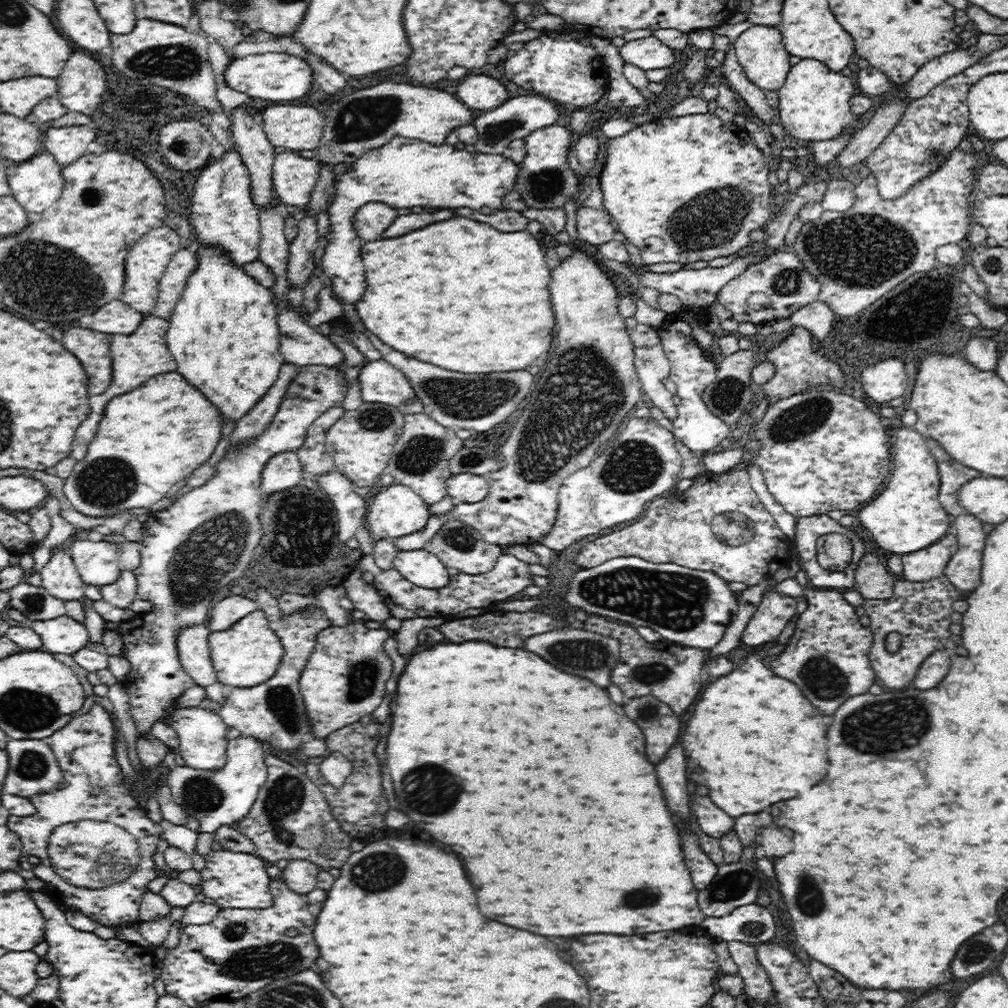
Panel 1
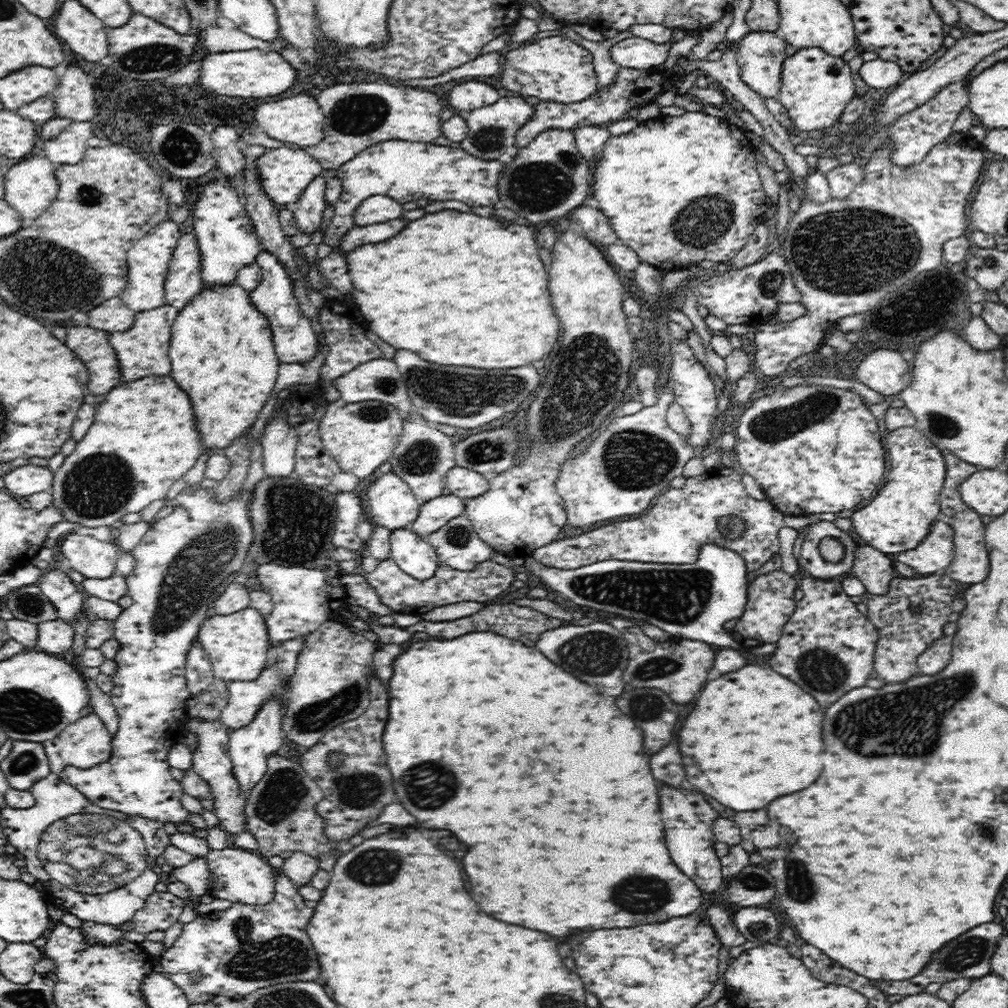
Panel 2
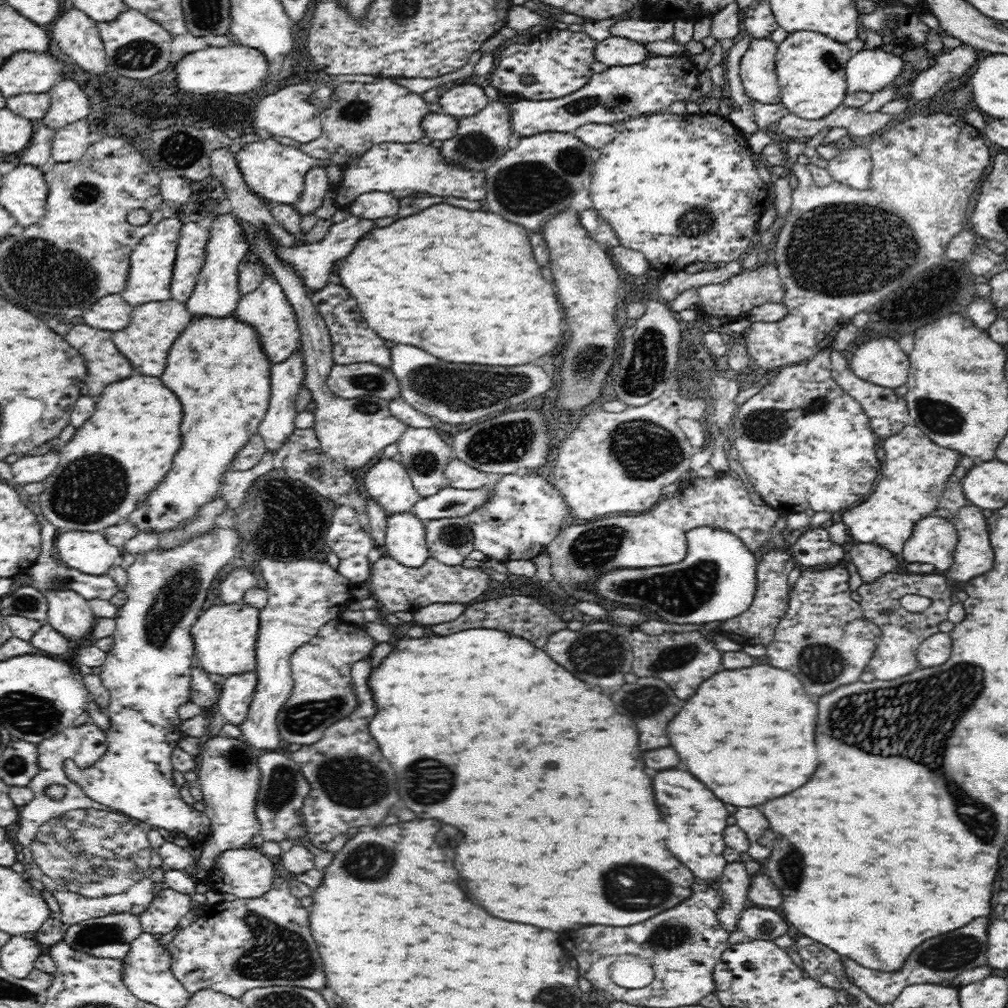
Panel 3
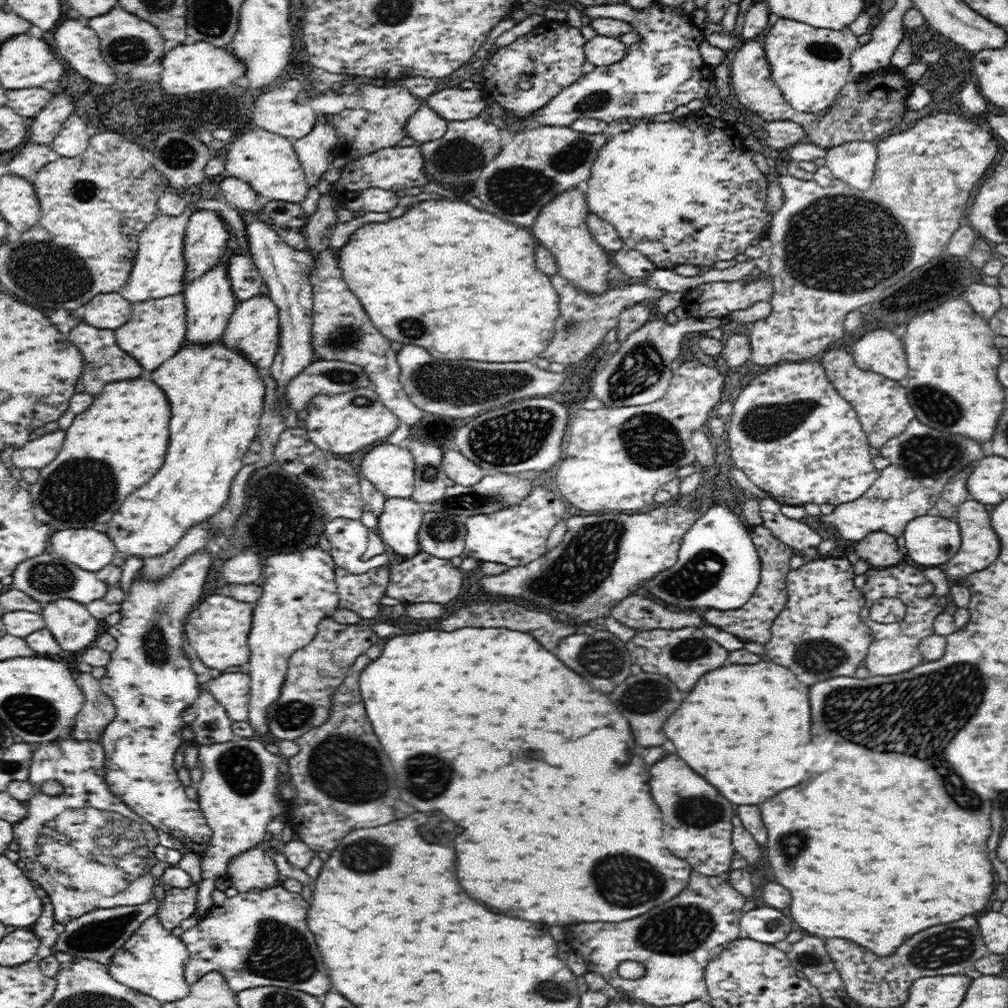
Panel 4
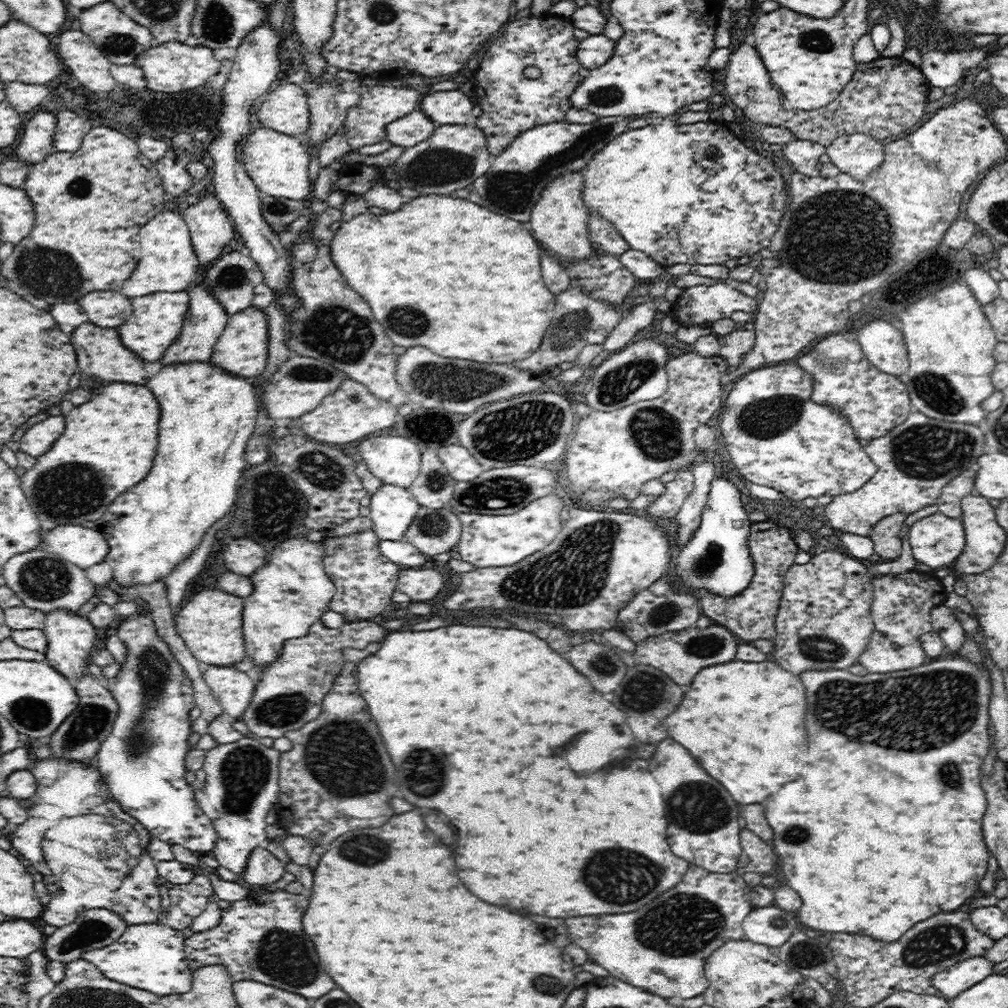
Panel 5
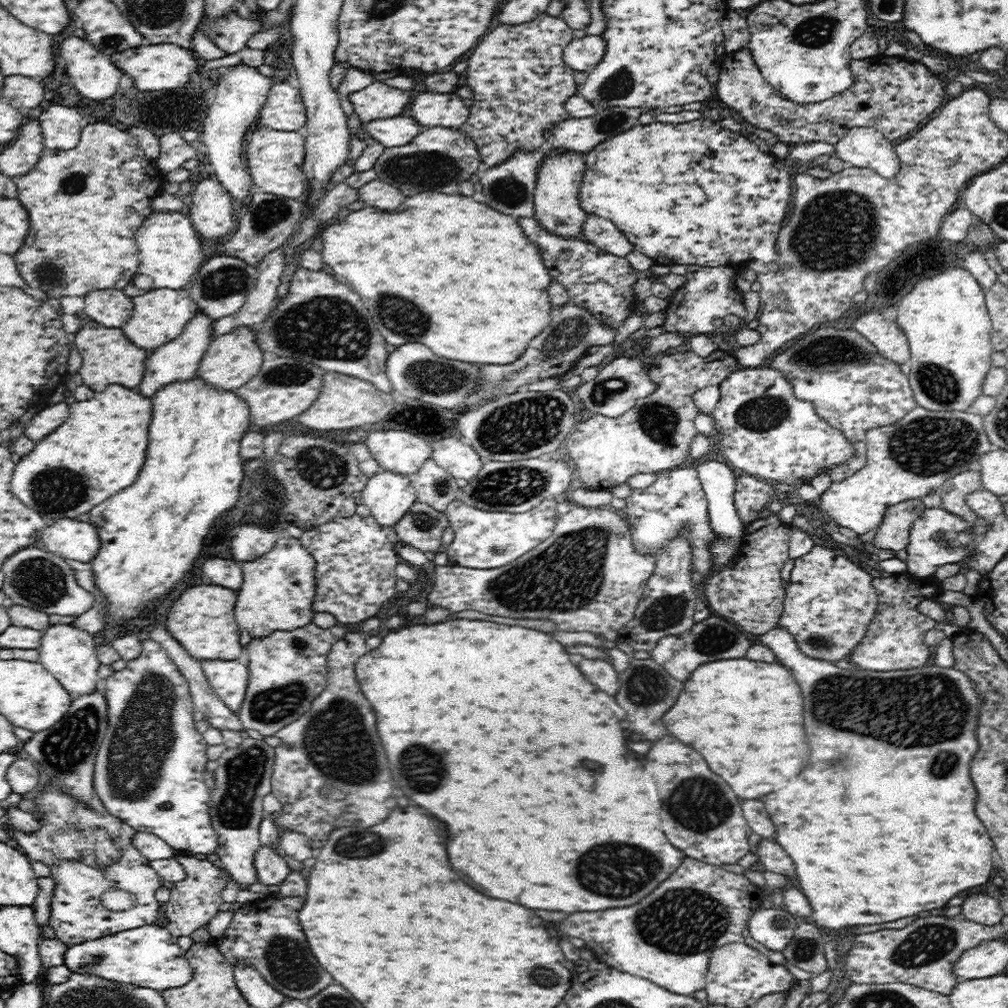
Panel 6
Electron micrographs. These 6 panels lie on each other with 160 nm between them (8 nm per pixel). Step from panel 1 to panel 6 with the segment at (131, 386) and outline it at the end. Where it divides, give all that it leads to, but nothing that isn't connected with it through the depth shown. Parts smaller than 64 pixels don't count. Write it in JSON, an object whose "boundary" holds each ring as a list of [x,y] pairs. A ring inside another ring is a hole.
{"boundary":[[[159,288],[145,291],[146,294],[134,298],[134,314],[130,320],[121,326],[122,333],[136,347],[146,352],[152,352],[163,344],[178,337],[190,318],[199,310],[186,288],[174,290]]]}

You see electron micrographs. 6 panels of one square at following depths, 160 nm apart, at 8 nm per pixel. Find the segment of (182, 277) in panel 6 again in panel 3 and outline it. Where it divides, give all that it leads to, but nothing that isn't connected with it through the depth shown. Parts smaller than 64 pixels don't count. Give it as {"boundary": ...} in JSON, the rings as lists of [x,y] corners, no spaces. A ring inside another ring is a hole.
{"boundary":[[[167,214],[154,226],[154,230],[142,238],[138,242],[138,246],[134,247],[134,252],[130,254],[132,266],[129,268],[128,284],[126,284],[124,292],[120,294],[130,306],[137,307],[149,302],[162,302],[171,299],[169,288],[176,258],[178,237],[182,227],[183,223],[179,219]]]}

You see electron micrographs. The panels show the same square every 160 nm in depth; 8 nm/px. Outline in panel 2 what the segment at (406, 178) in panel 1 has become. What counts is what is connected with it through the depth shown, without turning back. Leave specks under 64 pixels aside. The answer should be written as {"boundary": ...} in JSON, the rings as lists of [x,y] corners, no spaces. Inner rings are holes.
{"boundary":[[[385,140],[384,142],[369,146],[366,150],[359,152],[352,160],[339,166],[335,176],[342,181],[342,192],[334,205],[334,216],[328,229],[323,232],[323,242],[331,246],[331,252],[321,260],[321,272],[328,278],[332,287],[338,289],[342,296],[352,292],[352,280],[348,274],[347,254],[339,248],[340,241],[355,227],[355,210],[363,200],[372,195],[384,195],[390,197],[400,204],[428,198],[428,200],[458,200],[468,206],[492,206],[496,207],[499,202],[498,184],[508,166],[508,160],[484,160],[466,152],[462,147],[453,148],[448,145],[436,145],[435,143],[420,143],[412,140]]]}

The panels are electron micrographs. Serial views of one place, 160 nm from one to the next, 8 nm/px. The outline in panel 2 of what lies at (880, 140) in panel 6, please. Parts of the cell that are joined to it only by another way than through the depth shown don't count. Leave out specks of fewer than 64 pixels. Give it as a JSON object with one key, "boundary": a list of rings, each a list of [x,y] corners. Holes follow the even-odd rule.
{"boundary":[[[862,163],[842,164],[825,174],[830,186],[830,199],[845,199],[862,183],[865,176]]]}

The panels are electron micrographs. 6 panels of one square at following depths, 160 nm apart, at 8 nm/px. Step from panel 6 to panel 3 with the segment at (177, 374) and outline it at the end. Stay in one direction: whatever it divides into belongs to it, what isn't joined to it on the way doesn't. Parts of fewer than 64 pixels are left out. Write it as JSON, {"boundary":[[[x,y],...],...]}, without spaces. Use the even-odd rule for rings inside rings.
{"boundary":[[[232,211],[214,214],[211,218],[204,264],[197,285],[185,304],[194,316],[228,316],[236,310],[242,295],[239,291],[238,265],[251,252],[241,222]]]}

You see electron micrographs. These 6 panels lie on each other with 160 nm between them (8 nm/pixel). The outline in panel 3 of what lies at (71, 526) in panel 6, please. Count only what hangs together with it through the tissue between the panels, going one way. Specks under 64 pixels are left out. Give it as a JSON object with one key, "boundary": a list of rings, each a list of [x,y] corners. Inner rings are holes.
{"boundary":[[[64,531],[55,538],[60,563],[84,574],[102,576],[116,564],[121,553],[99,532]]]}

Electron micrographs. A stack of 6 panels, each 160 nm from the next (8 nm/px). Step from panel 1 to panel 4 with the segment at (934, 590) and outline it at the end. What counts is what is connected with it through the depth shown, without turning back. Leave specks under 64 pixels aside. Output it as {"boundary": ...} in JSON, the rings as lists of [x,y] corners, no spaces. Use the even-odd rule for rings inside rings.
{"boundary":[[[896,565],[883,569],[869,568],[866,572],[866,584],[860,590],[864,597],[864,604],[858,614],[871,628],[874,640],[866,655],[863,666],[872,672],[872,676],[894,676],[908,672],[915,666],[923,663],[918,644],[922,639],[934,634],[933,622],[936,616],[941,615],[948,606],[946,596],[932,596],[935,584],[918,568],[909,565]],[[880,598],[900,598],[907,607],[905,617],[897,623],[878,623],[868,617],[868,610]]]}

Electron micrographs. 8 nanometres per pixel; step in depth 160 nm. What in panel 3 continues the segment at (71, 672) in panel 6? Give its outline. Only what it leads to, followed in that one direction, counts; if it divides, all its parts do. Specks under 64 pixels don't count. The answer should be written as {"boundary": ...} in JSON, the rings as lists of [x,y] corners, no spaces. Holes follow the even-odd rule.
{"boundary":[[[71,589],[48,590],[44,593],[44,597],[48,603],[47,623],[61,632],[68,640],[82,642],[91,632],[96,619],[89,601]]]}

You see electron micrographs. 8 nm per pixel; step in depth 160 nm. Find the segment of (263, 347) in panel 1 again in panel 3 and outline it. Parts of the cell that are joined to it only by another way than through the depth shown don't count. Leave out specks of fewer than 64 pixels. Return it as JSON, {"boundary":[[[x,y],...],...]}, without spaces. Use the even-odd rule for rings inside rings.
{"boundary":[[[235,314],[228,316],[194,316],[186,324],[181,336],[174,341],[168,353],[168,366],[162,374],[162,382],[176,392],[182,400],[182,448],[174,460],[174,468],[166,480],[152,492],[126,520],[138,529],[166,533],[180,522],[197,514],[196,510],[210,502],[220,490],[220,478],[230,470],[232,459],[238,451],[257,433],[260,422],[267,413],[271,397],[270,359],[261,345],[258,330],[253,324],[242,322]]]}

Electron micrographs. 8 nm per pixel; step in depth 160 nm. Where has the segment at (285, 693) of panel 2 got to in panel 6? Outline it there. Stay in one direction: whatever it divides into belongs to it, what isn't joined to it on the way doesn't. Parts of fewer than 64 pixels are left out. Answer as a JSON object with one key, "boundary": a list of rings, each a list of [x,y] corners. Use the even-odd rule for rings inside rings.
{"boundary":[[[243,659],[206,660],[202,661],[202,669],[220,700],[237,713],[244,702],[249,679]]]}

